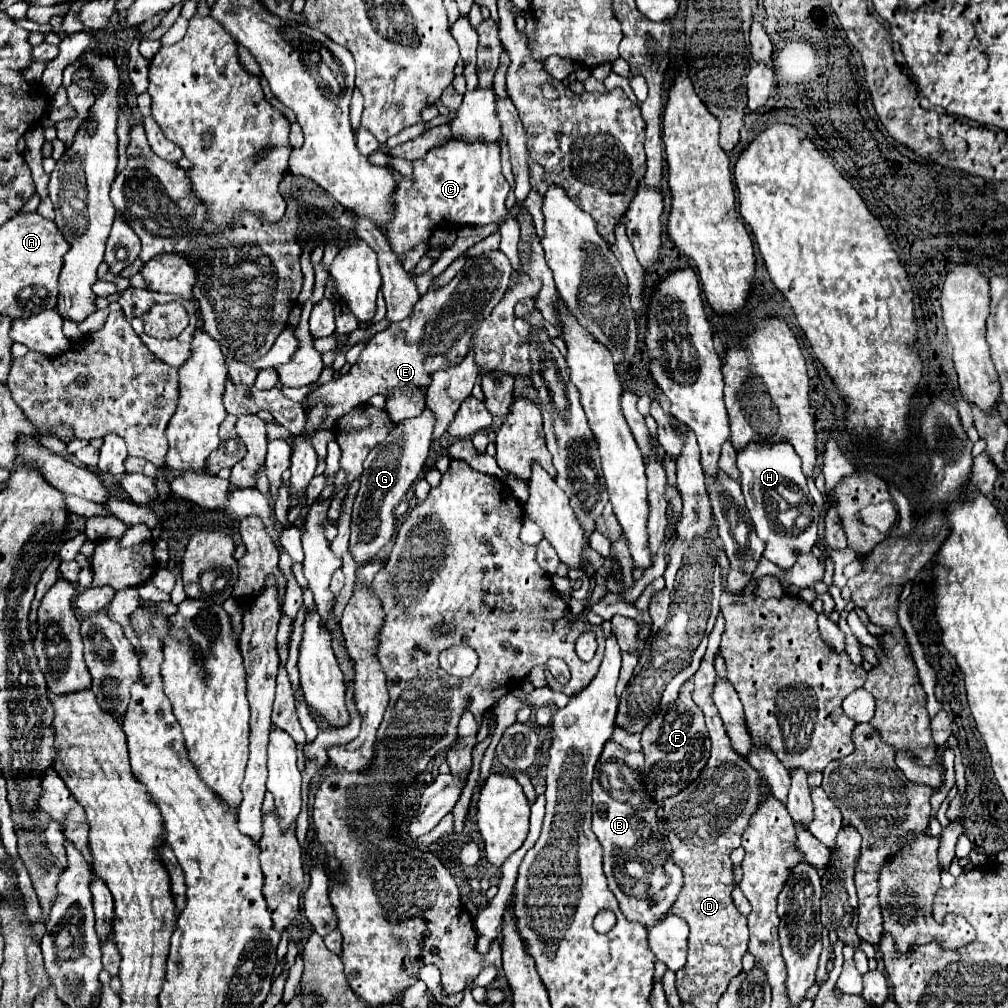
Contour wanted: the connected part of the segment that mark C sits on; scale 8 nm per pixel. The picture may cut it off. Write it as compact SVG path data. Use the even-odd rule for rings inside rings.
M450 139L446 145L432 149L424 159L414 161L414 181L404 179L396 187L396 217L386 231L394 253L408 253L418 241L430 237L430 229L438 223L454 223L454 225L488 225L504 219L506 195L510 185L502 177L500 171L500 147L498 143L464 143L458 139Z

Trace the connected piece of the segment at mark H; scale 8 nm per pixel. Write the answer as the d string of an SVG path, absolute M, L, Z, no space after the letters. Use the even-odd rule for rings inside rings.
M752 443L738 453L736 463L754 531L766 543L764 557L786 571L796 563L800 553L810 553L816 543L816 521L794 521L800 515L814 517L814 501L810 499L800 459L790 443Z

